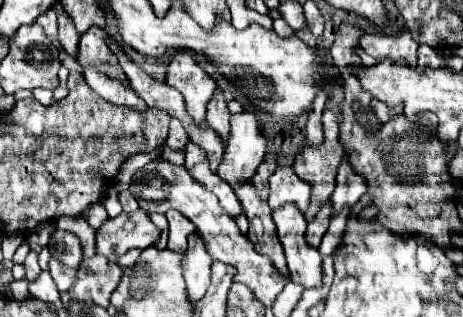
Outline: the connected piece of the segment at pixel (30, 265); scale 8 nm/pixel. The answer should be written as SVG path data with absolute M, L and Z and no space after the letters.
M29 251L23 267L25 267L25 271L27 271L27 281L35 281L35 277L41 273L41 267L39 267L39 263L37 263L37 253L35 253L35 251Z

